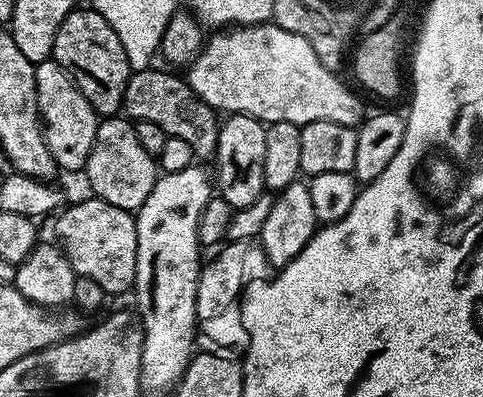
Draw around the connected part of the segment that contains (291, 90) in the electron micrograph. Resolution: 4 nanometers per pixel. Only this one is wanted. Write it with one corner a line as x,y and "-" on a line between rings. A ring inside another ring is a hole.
275,24
234,26
210,33
197,59
187,70
187,81
191,89
208,106
226,115
246,114
260,118
266,124
290,122
302,127
315,120
331,120
335,124
356,127
363,118
361,102
337,77
334,71
319,64
315,48
311,48
303,36
295,36
295,32
287,32
287,28
279,28

